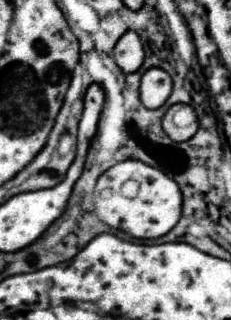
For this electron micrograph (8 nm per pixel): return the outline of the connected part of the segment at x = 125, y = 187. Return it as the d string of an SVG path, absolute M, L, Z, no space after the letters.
M124 160L106 170L94 190L94 212L108 226L122 230L134 238L154 240L168 234L182 212L182 192L178 184L164 176L158 168L152 168L140 160Z

